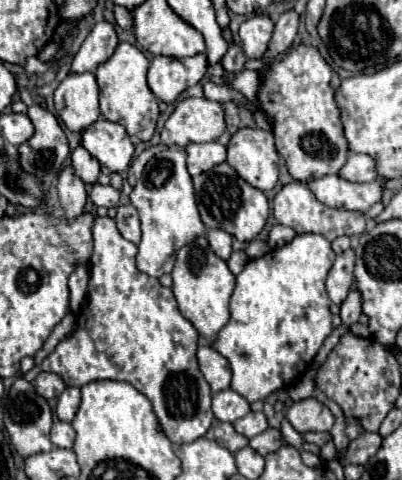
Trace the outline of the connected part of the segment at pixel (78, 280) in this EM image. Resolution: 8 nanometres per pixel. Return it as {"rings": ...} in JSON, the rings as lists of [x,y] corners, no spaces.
{"rings":[[[78,266],[70,280],[68,280],[68,288],[70,288],[70,310],[72,312],[80,312],[84,300],[86,300],[86,284],[88,284],[88,268],[86,266]]]}

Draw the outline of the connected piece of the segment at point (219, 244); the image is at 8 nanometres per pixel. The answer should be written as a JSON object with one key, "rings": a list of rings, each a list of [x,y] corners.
{"rings":[[[208,230],[206,234],[208,242],[210,242],[210,248],[212,252],[222,258],[222,260],[228,260],[230,254],[232,254],[232,236],[228,232],[222,232],[222,230]]]}

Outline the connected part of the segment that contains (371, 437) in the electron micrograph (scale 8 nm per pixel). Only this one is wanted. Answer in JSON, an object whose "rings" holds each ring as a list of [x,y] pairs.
{"rings":[[[364,432],[356,440],[352,440],[348,444],[348,448],[342,452],[342,462],[348,462],[348,464],[366,464],[366,460],[370,460],[372,454],[378,452],[380,444],[382,444],[380,434]]]}

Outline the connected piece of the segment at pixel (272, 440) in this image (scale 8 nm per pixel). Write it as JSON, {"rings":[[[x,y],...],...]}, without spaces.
{"rings":[[[268,428],[266,432],[262,432],[262,434],[258,434],[258,436],[254,436],[254,438],[250,440],[250,446],[252,446],[260,456],[268,456],[270,452],[276,452],[282,444],[286,444],[286,442],[284,442],[282,432],[280,432],[278,428]]]}

